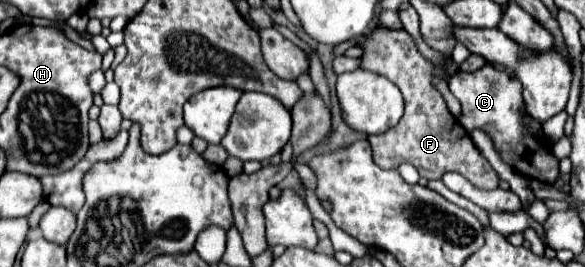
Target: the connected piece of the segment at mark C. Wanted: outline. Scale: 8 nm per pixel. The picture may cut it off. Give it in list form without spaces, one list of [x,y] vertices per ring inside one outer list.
[[[487,63],[485,67],[473,73],[457,71],[449,79],[449,89],[461,103],[463,113],[459,117],[459,123],[465,127],[467,133],[477,127],[485,129],[493,137],[501,159],[511,165],[517,173],[543,183],[555,183],[555,179],[559,177],[559,161],[551,155],[551,145],[547,145],[547,141],[539,141],[525,127],[519,113],[519,107],[523,105],[523,95],[521,83],[517,79],[511,79],[507,73],[501,73]]]

